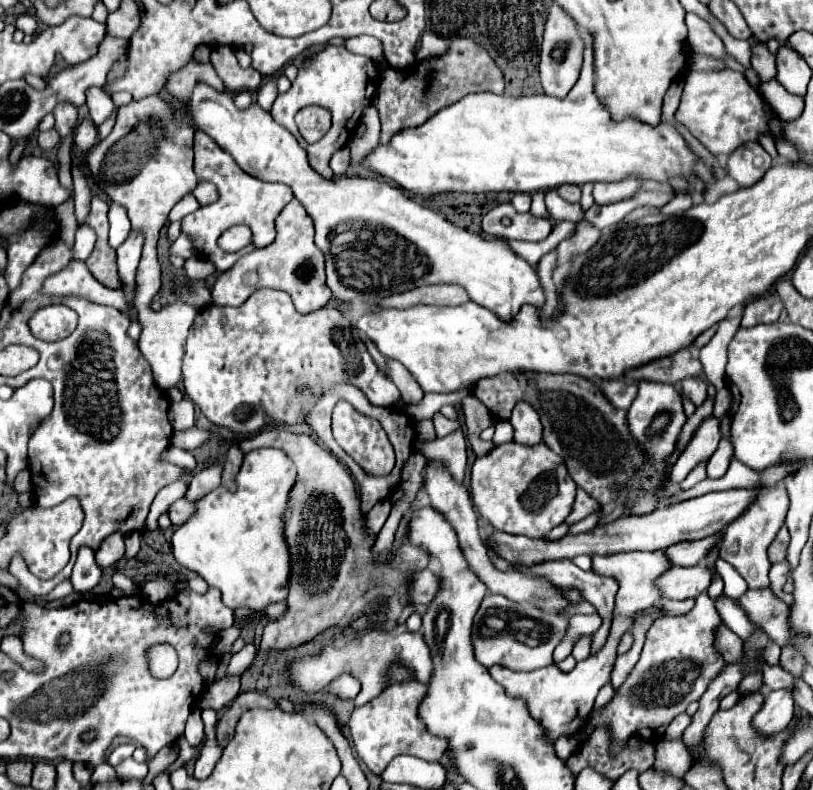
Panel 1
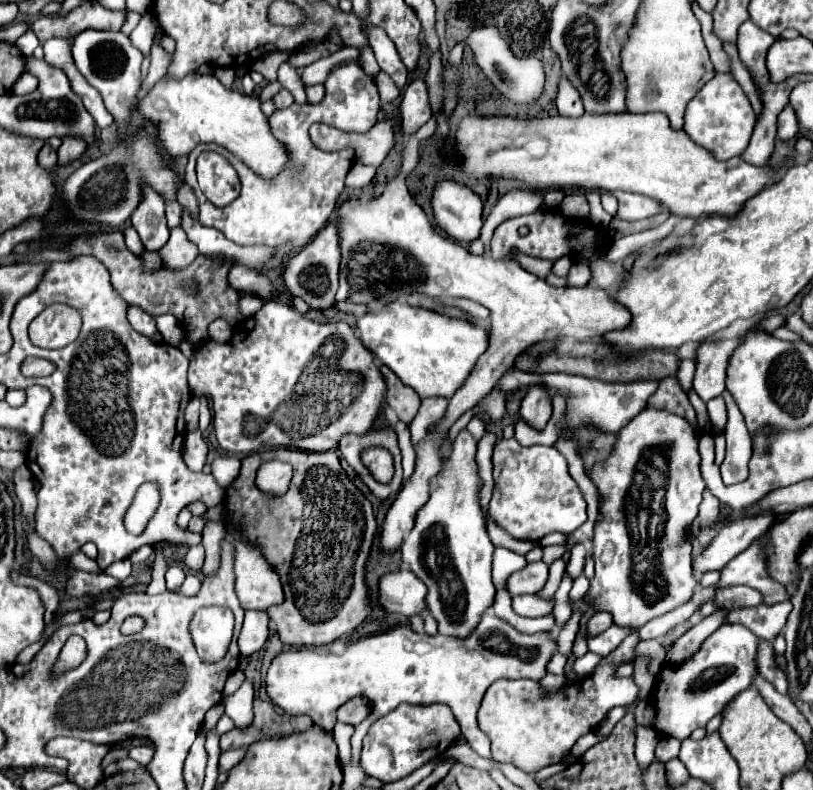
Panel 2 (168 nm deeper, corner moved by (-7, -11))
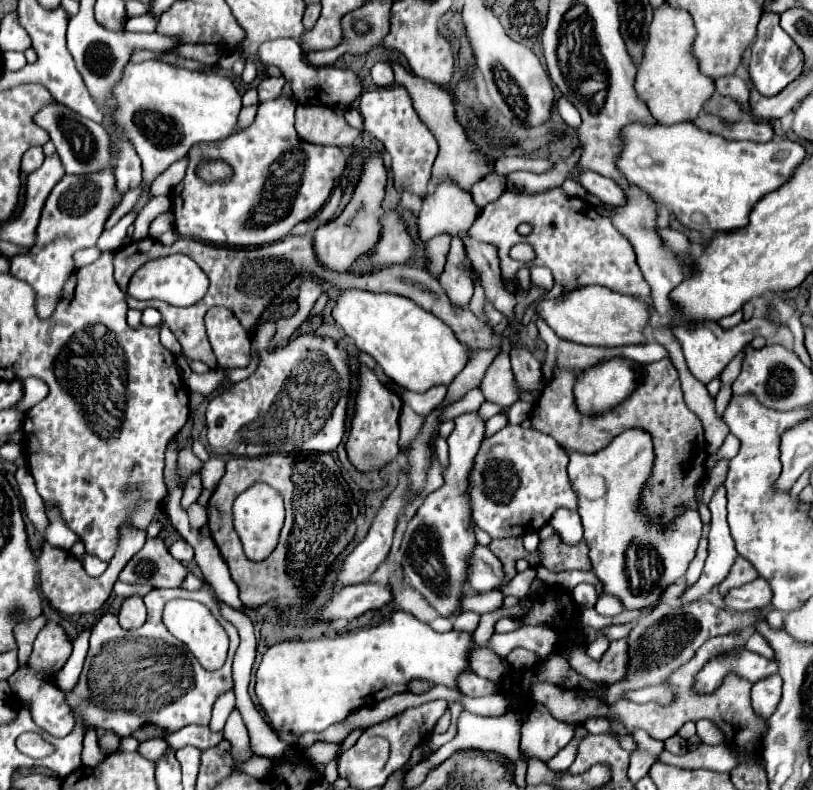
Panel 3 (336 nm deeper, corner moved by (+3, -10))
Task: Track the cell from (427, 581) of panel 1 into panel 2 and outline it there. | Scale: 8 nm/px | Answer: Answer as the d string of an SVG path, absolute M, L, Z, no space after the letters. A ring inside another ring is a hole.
M400 569L390 571L378 581L378 605L386 613L402 613L412 617L426 607L426 585L414 573Z

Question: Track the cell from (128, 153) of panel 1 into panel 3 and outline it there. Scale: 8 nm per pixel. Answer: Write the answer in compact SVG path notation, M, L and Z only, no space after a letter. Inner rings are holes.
M108 168L92 174L66 174L46 198L34 246L28 248L28 252L10 258L10 274L28 282L36 290L36 311L40 318L48 318L54 312L64 282L74 270L72 252L96 246L100 226L106 224L118 202L114 182L114 174Z

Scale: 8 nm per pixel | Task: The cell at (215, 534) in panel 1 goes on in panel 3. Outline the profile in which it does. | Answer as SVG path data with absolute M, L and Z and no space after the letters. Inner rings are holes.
M176 540L172 546L170 546L170 554L180 560L180 562L190 562L194 560L194 548L186 542L186 540Z

